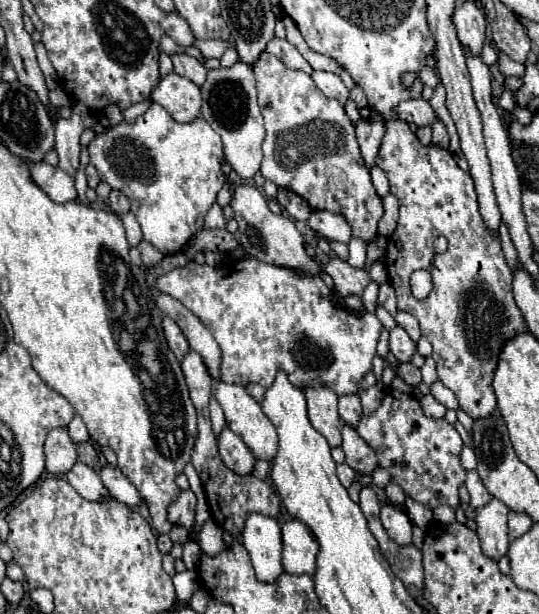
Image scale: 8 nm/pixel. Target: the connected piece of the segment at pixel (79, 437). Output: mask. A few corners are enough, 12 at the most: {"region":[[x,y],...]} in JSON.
{"region":[[79,415],[67,427],[75,443],[89,441],[87,427]]}

